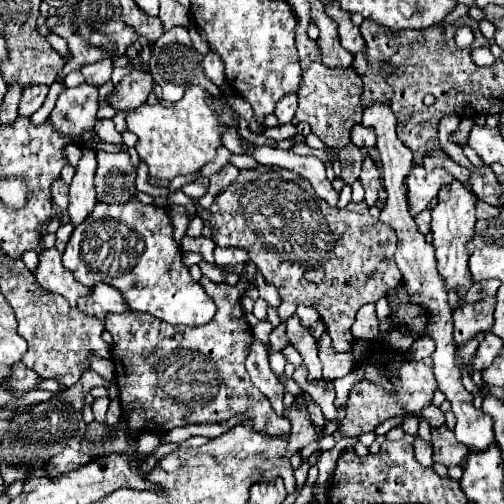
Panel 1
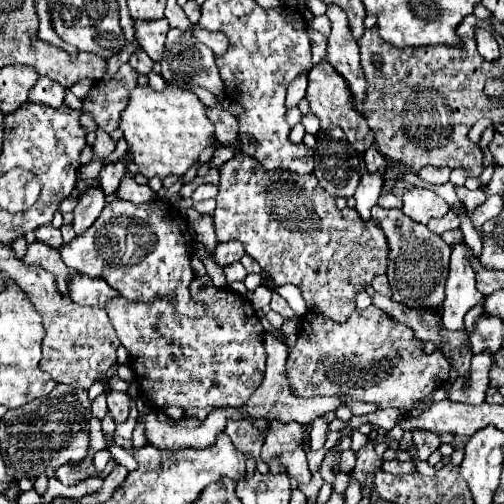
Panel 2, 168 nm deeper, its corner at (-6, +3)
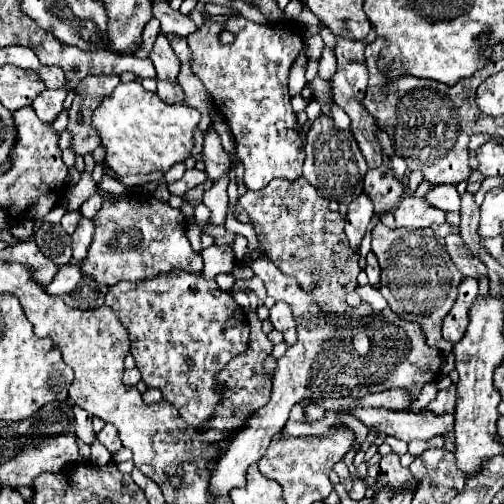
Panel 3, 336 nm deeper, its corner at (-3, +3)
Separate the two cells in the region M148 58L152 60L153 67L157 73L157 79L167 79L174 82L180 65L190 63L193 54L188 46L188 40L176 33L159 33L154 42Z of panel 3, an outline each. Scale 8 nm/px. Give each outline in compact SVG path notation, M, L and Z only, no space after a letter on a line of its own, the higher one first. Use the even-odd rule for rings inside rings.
M161 32L157 35L148 58L152 60L157 73L157 79L167 79L174 82L180 71L181 62L169 43L167 34Z
M176 33L167 34L167 38L169 40L170 45L176 54L176 58L178 58L183 63L190 63L193 60L193 54L188 46L188 40L182 35Z

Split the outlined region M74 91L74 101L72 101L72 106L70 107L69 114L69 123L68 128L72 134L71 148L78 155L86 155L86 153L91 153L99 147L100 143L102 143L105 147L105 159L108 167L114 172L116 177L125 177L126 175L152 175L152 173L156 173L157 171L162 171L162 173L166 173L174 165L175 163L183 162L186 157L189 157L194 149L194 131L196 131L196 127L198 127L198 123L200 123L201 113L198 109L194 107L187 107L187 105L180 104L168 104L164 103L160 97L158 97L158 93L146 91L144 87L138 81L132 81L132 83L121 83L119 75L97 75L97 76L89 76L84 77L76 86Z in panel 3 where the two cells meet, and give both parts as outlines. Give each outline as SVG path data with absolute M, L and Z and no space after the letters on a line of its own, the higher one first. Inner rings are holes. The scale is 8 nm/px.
M119 75L84 77L74 89L74 101L70 107L68 128L72 134L71 148L78 155L86 155L99 147L100 135L92 126L93 112L120 84Z
M138 81L132 83L120 83L116 86L112 95L106 97L100 103L100 107L93 112L92 126L97 135L100 135L101 143L105 147L105 159L108 167L116 177L126 175L152 175L157 171L166 173L175 163L183 162L194 149L194 131L200 123L200 111L187 105L164 103L158 93L146 91Z

